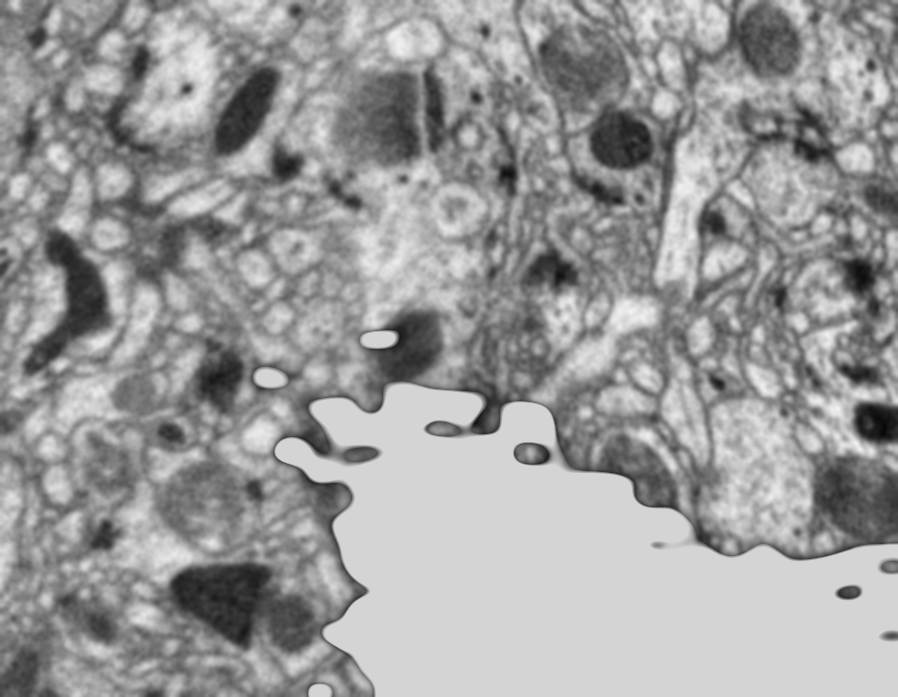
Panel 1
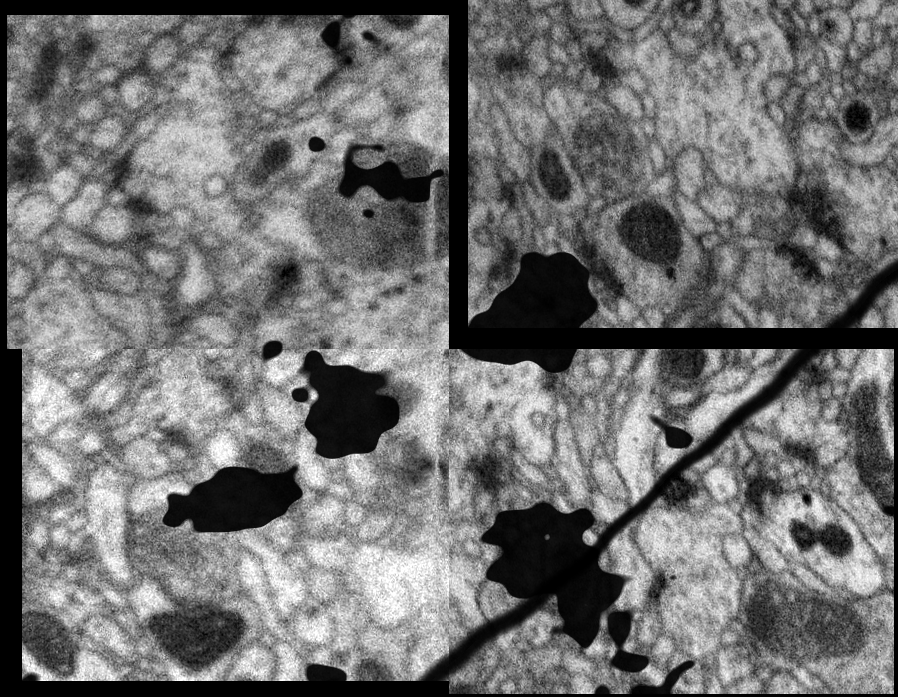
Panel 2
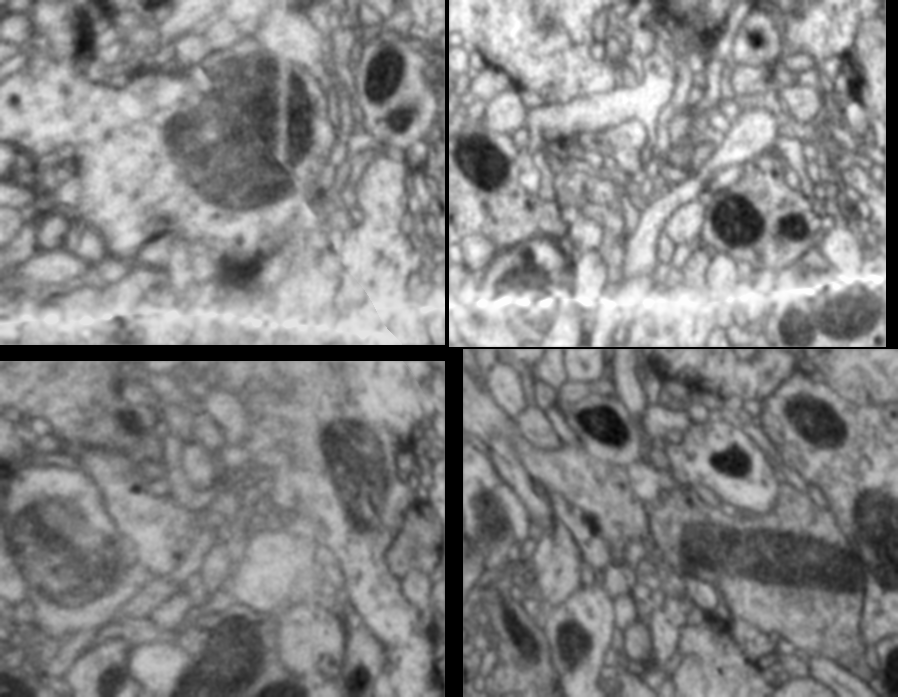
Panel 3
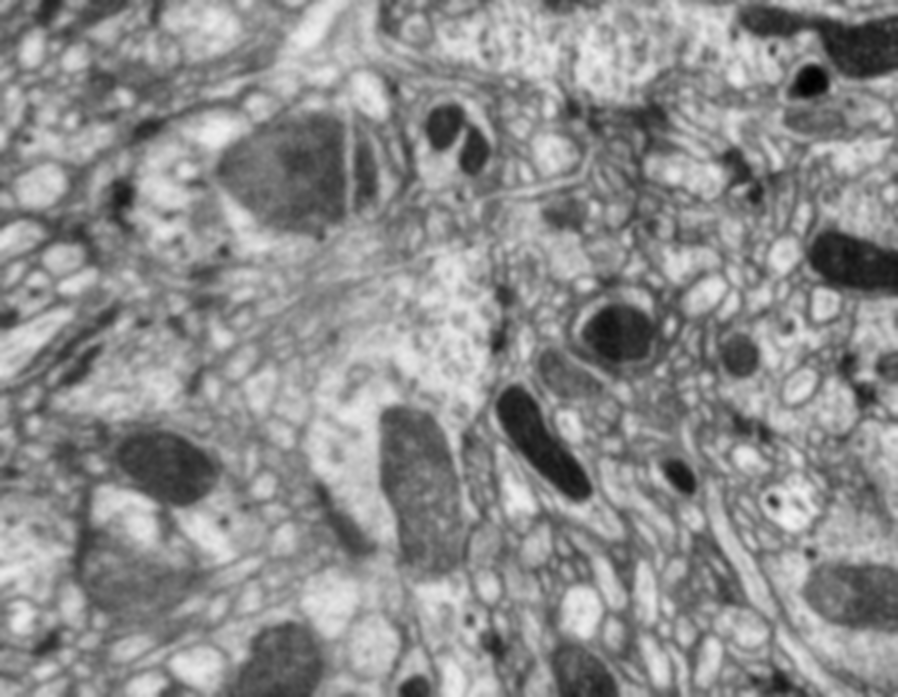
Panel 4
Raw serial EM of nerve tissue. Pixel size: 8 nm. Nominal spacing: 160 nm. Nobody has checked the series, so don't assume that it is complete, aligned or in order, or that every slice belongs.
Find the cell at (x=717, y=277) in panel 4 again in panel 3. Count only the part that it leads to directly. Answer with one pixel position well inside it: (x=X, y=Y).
(x=590, y=271)

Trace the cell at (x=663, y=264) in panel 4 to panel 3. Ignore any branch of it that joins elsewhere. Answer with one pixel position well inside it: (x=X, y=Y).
(x=586, y=234)

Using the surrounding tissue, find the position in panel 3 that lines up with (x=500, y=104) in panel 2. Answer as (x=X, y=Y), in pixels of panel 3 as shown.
(x=336, y=44)

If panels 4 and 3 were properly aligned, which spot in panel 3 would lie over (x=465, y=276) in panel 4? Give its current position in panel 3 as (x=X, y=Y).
(x=368, y=233)

